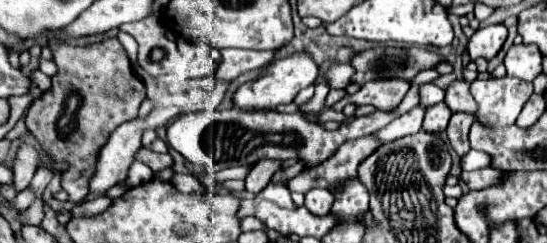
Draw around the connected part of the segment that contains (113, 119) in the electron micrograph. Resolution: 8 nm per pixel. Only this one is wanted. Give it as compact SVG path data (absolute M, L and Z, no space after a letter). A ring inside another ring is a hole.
M116 38L104 40L100 44L90 44L90 46L84 46L84 48L70 46L70 44L58 42L58 40L50 40L50 50L54 54L54 62L58 66L58 74L52 78L52 88L46 90L42 94L42 98L38 98L28 108L28 112L26 112L26 126L34 134L38 146L46 154L50 154L50 158L54 162L68 164L68 168L60 172L60 182L62 182L62 188L70 196L68 200L78 204L88 194L88 180L92 178L92 170L96 166L98 152L106 144L108 136L120 124L136 118L140 104L146 100L146 86L144 86L144 82L140 78L136 78L132 74L132 66L130 66L130 62L126 58L126 52L124 52L122 44Z

